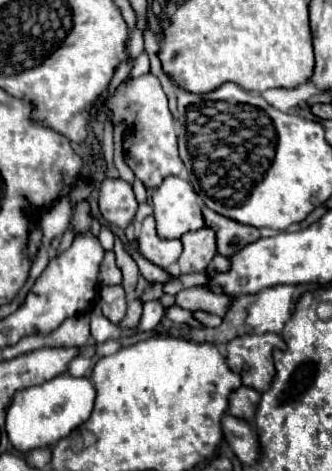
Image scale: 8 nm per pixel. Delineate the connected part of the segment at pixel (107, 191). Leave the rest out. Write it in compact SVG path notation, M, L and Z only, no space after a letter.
M107 177L101 183L99 211L109 225L125 229L137 213L137 199L135 199L131 183L123 179Z

